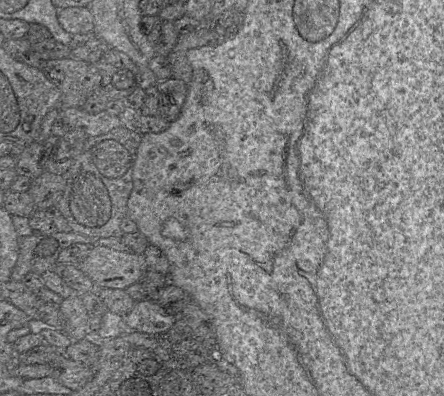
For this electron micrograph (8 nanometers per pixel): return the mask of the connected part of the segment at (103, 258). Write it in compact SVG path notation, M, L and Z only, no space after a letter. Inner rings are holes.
M92 246L89 255L80 263L80 268L96 289L125 290L142 279L148 265L144 254Z

